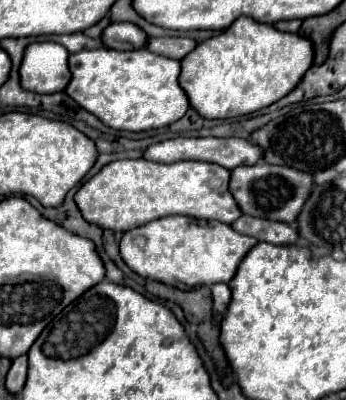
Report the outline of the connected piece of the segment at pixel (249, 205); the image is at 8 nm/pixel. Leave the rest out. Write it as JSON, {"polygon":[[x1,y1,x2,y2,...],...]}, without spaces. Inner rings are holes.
{"polygon":[[256,163,256,165,242,165,230,171,230,193,236,199,240,211,250,217,262,217,262,219,274,219,284,223,296,223,298,211,302,209,302,203,306,203,310,191,314,187,312,175,294,171,290,167,276,167,268,163]]}

